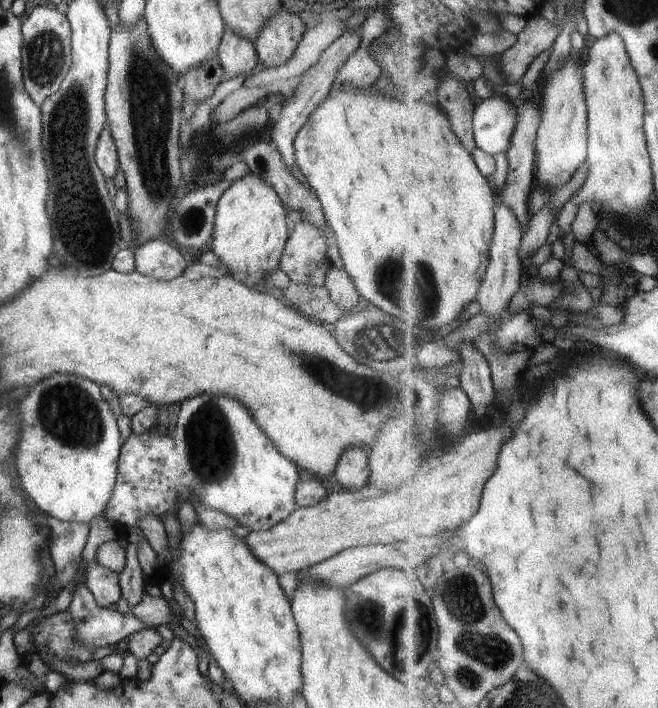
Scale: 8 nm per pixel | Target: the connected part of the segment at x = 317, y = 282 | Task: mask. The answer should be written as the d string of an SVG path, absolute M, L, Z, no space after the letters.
M300 220L287 239L279 268L295 284L325 287L325 275L331 266L327 256L328 234Z

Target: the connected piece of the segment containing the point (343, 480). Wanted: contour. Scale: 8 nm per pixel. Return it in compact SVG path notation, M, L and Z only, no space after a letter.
M352 445L345 449L338 458L336 480L344 489L360 490L369 483L369 452L362 445Z

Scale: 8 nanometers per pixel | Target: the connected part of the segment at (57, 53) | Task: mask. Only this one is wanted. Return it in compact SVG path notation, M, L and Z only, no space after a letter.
M38 6L24 20L21 29L24 43L22 46L22 73L26 93L38 106L60 89L64 78L72 67L71 27L67 16L63 16L55 7Z

